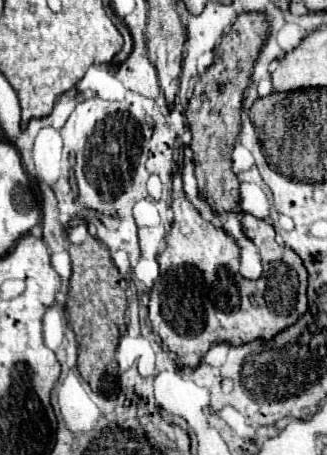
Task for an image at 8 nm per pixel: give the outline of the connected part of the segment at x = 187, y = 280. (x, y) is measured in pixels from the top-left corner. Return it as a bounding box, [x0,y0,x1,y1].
[149,153,307,369]

